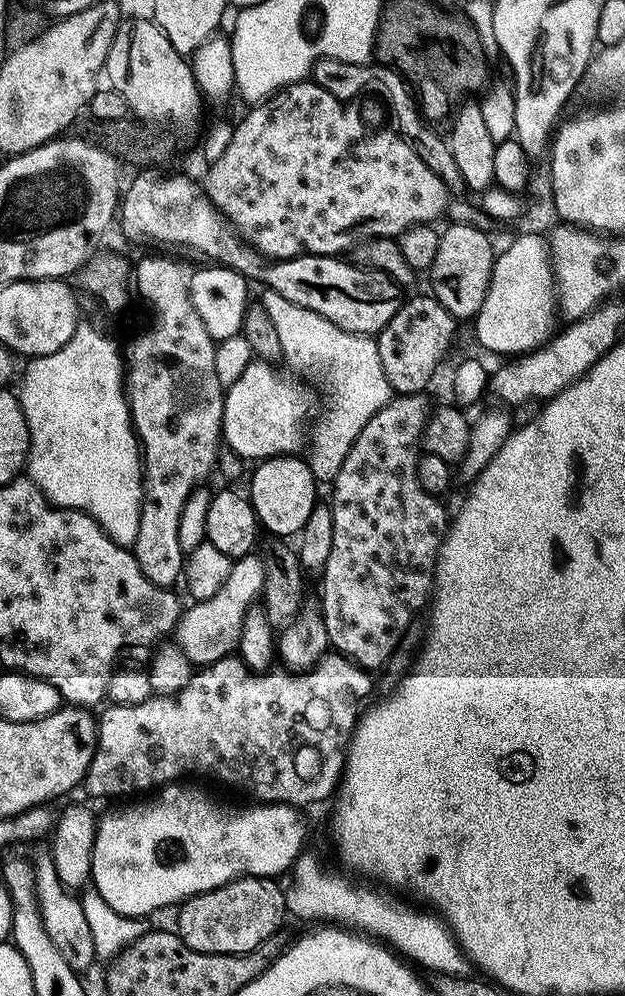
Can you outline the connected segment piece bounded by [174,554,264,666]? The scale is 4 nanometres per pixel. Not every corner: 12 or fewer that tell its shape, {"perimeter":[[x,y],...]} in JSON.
{"perimeter":[[241,556],[222,588],[185,607],[175,643],[193,666],[237,647],[263,590],[263,559]]}

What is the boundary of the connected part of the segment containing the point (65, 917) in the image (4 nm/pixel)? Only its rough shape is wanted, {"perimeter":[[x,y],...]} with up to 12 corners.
{"perimeter":[[51,853],[32,860],[43,926],[68,966],[84,974],[97,954],[81,899]]}

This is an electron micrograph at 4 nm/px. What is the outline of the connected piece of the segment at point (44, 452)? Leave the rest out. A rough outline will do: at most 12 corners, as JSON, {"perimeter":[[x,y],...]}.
{"perimeter":[[77,327],[27,361],[26,472],[136,542],[144,473],[122,352]]}

